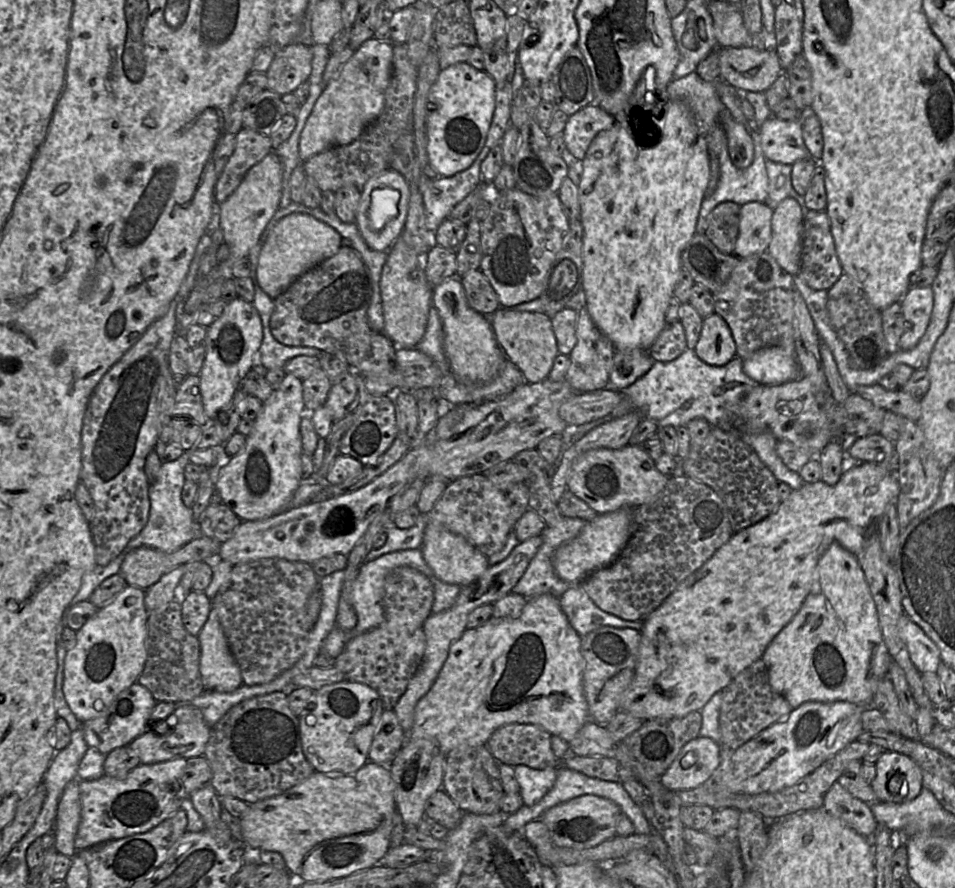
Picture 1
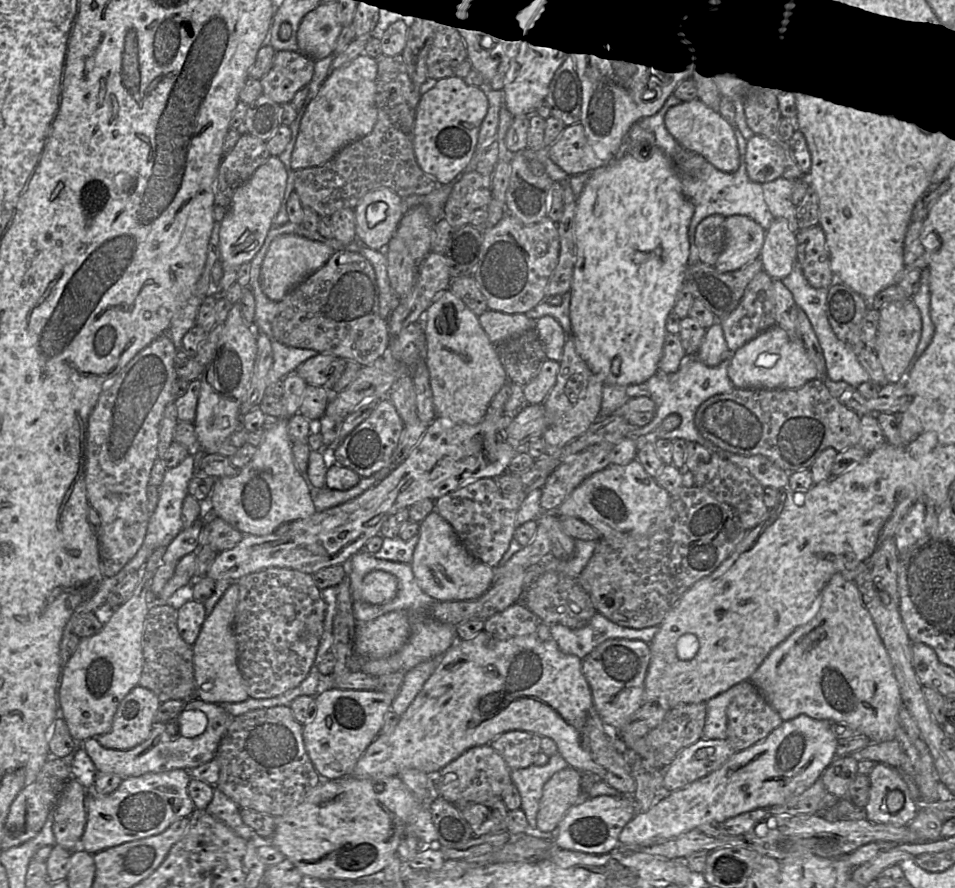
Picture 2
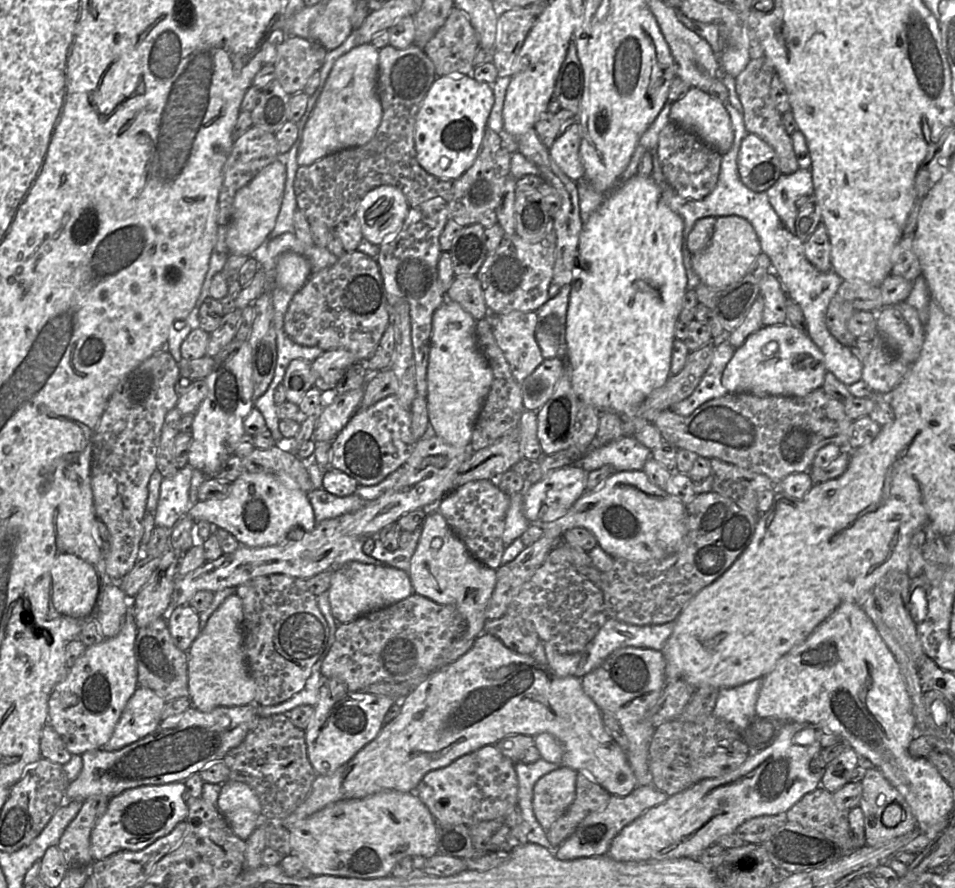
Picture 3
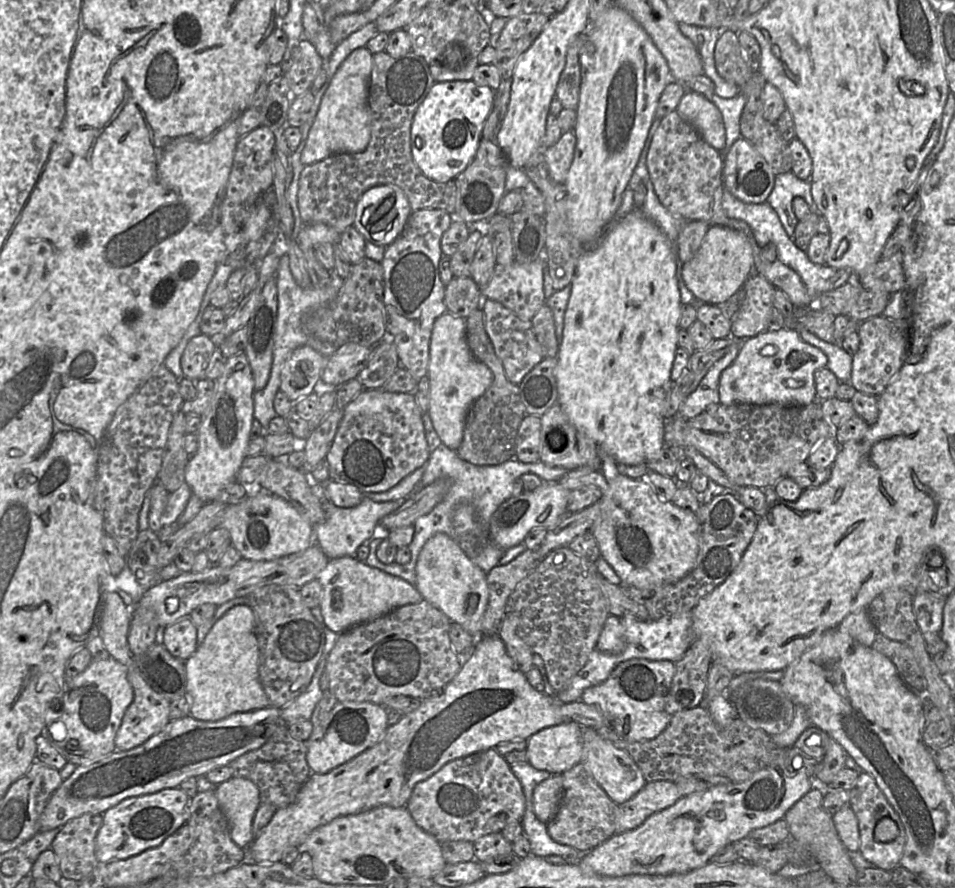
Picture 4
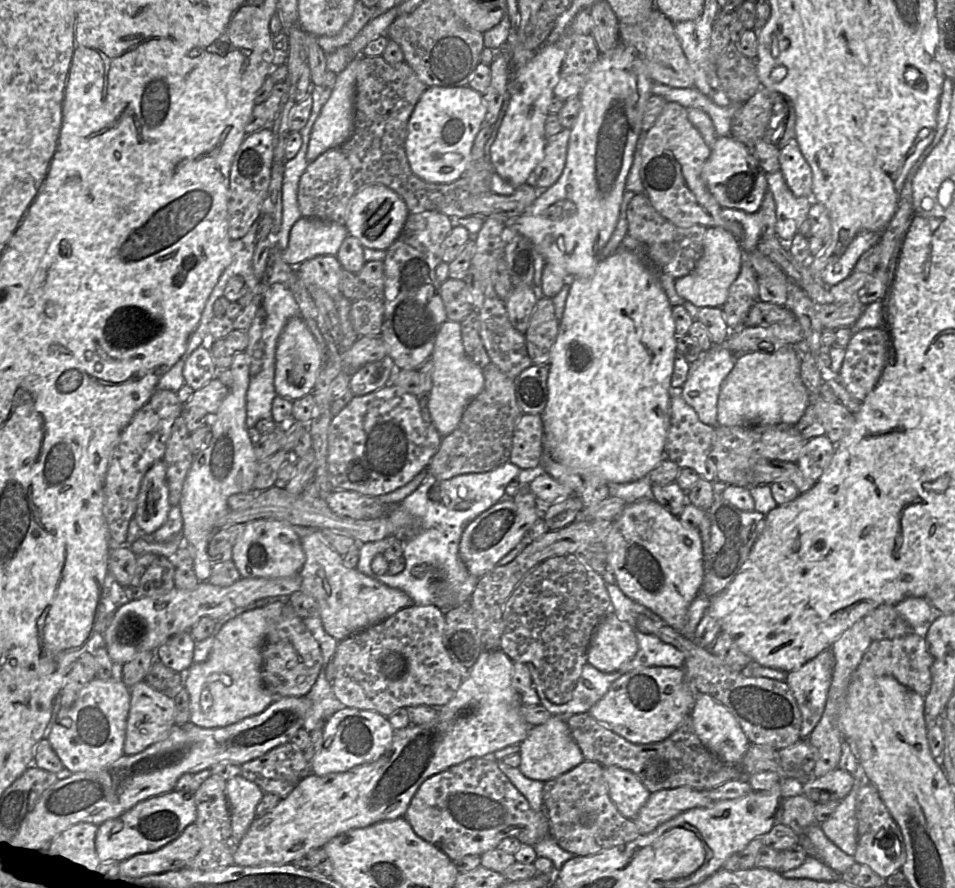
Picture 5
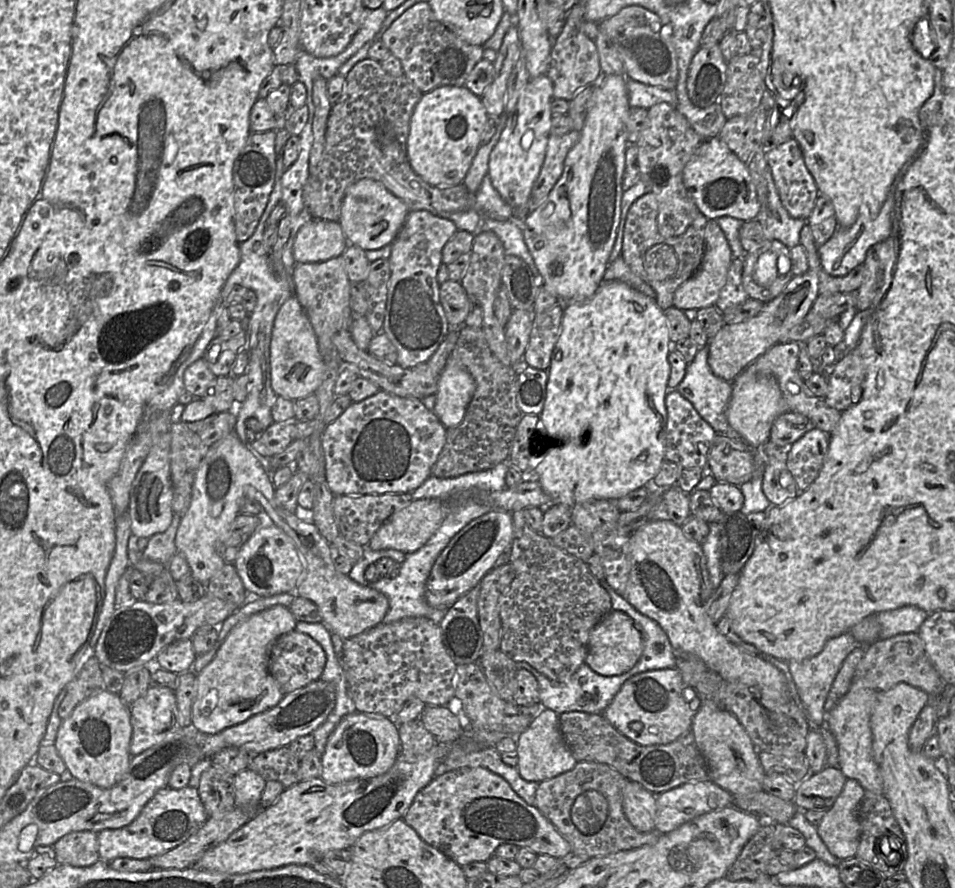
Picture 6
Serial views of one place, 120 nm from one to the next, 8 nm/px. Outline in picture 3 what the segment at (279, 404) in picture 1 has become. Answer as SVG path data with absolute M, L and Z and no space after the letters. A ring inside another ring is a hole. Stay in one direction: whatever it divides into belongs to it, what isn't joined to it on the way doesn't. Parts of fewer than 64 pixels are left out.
M305 359L292 360L286 369L282 384L287 401L298 405L307 391L314 386L311 362ZM245 471L230 483L228 492L223 498L198 501L187 515L195 522L207 521L214 527L230 532L241 545L250 548L261 548L281 544L287 540L288 533L294 528L302 528L309 533L316 526L315 517L308 494L298 488L288 488L280 479L271 473L251 473Z

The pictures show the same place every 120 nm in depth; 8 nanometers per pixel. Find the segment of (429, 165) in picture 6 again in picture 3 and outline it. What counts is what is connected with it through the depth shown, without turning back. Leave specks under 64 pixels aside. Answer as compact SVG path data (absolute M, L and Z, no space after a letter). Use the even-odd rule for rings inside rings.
M454 74L436 77L416 115L414 143L420 166L442 180L456 180L462 176L473 165L482 149L482 140L493 105L492 85L477 81L472 75Z

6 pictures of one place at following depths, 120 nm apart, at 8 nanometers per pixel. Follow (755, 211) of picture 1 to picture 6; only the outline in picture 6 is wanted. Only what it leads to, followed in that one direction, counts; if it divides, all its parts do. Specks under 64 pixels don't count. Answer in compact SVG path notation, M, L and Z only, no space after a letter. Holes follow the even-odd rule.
M709 220L705 232L705 252L698 271L675 292L673 306L680 310L699 310L716 304L725 285L727 272L733 260L731 248L724 232L715 220Z

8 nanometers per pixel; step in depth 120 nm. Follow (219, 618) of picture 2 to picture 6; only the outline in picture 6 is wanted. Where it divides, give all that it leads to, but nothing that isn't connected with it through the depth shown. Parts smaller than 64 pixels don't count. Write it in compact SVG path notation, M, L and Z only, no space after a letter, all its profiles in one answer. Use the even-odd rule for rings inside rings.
M274 605L234 626L212 661L197 674L197 696L192 707L191 725L200 732L213 735L276 706L284 694L268 671L270 648L277 638L294 630L296 624L289 608Z

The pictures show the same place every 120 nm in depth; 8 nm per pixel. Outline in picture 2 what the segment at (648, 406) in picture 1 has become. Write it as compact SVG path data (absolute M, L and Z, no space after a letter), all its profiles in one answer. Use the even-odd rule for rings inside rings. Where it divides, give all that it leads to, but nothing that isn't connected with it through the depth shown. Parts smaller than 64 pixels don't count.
M686 353L681 361L679 369L674 373L663 373L658 371L651 376L646 382L646 387L650 392L650 398L656 404L656 414L653 420L644 425L643 428L636 430L634 434L628 437L645 436L652 433L657 428L657 437L675 440L682 438L687 442L697 442L711 450L711 452L723 451L714 448L698 431L694 423L694 417L699 406L712 396L725 394L736 389L732 381L728 377L728 368L731 364L731 357L723 360L719 365L710 367L702 363L697 356L689 356ZM678 414L681 416L681 423L678 427L670 431L661 431L661 423L671 415Z

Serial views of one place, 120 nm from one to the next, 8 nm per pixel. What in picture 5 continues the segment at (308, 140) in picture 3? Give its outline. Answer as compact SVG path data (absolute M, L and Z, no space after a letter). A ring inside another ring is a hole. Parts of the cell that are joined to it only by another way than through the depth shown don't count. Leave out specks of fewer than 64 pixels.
M360 56L355 57L348 66L337 74L335 85L329 99L322 106L311 133L306 153L308 162L314 161L325 151L345 143L354 130L354 98L356 93L356 75Z

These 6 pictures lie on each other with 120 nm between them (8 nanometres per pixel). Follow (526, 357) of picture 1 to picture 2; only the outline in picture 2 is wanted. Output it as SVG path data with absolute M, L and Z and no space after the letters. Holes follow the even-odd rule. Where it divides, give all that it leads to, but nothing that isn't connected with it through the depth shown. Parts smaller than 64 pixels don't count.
M488 309L479 316L481 326L492 343L500 343L529 329L536 329L536 320L527 313L506 313Z

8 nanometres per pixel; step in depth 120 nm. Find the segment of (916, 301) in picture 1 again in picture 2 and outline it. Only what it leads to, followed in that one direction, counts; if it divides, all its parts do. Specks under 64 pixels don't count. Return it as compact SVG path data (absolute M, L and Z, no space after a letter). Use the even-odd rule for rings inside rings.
M914 297L891 302L880 309L880 321L875 352L884 369L889 383L905 379L920 342L923 330L920 310Z

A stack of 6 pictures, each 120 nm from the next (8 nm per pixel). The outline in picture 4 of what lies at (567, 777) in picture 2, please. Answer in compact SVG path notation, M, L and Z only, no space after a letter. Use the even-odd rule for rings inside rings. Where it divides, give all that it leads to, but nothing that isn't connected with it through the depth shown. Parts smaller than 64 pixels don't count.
M562 774L540 782L533 791L532 804L536 817L548 824L555 816L563 796Z

